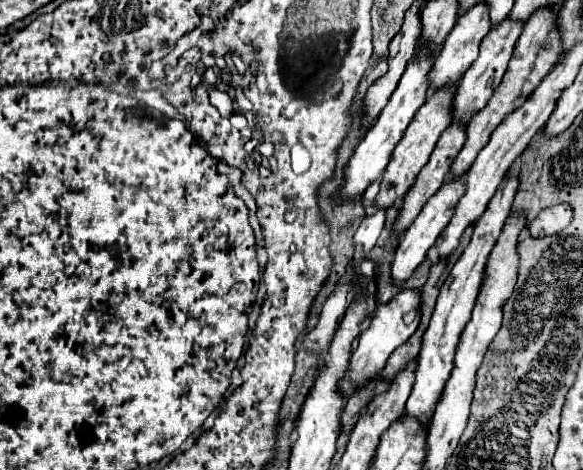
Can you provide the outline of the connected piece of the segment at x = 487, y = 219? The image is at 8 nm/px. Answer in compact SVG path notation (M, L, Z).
M508 177L500 183L496 195L490 199L484 215L476 221L474 225L474 235L470 245L464 249L462 257L456 261L456 265L452 267L450 277L446 279L446 283L440 289L434 313L432 313L432 321L422 337L422 347L420 353L416 357L416 371L414 371L414 389L410 393L410 399L406 403L406 411L404 415L416 417L424 427L430 423L430 417L444 393L444 385L454 369L454 355L456 355L456 345L460 341L460 333L464 331L464 325L470 321L476 297L480 293L480 285L482 285L482 273L486 267L486 261L490 257L490 251L494 249L498 235L510 215L510 207L514 201L514 193L518 189L518 179L516 177Z

